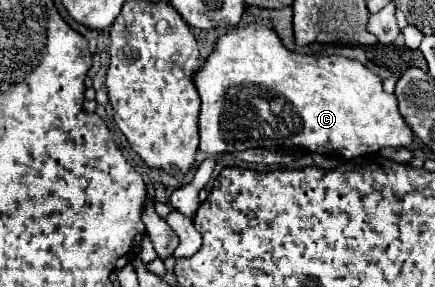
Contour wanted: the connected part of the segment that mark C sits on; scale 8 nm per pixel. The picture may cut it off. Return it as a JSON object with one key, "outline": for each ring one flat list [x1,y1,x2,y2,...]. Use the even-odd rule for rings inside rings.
{"outline":[[247,25,219,37,207,63,195,75,195,87,201,95,199,151,207,155,277,145,353,159,379,153,385,147,409,147,415,141,411,127,399,113,397,97,383,89,383,79,377,73,357,59,291,53,283,47,277,33,265,25]]}

